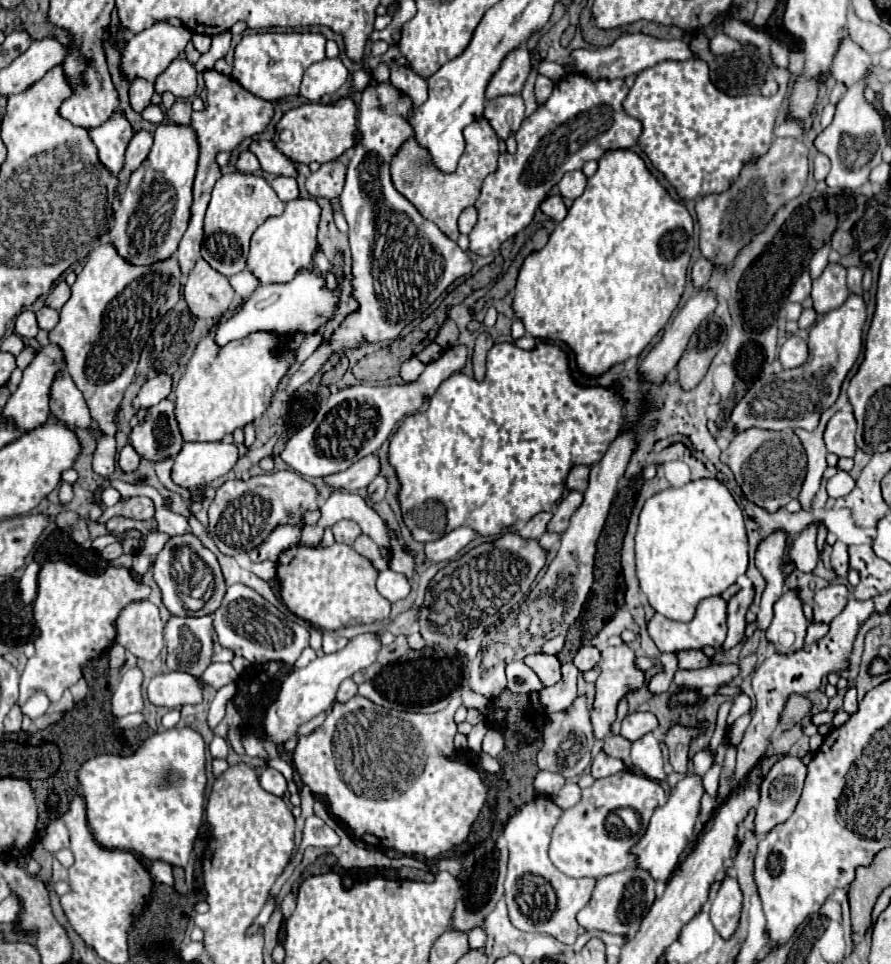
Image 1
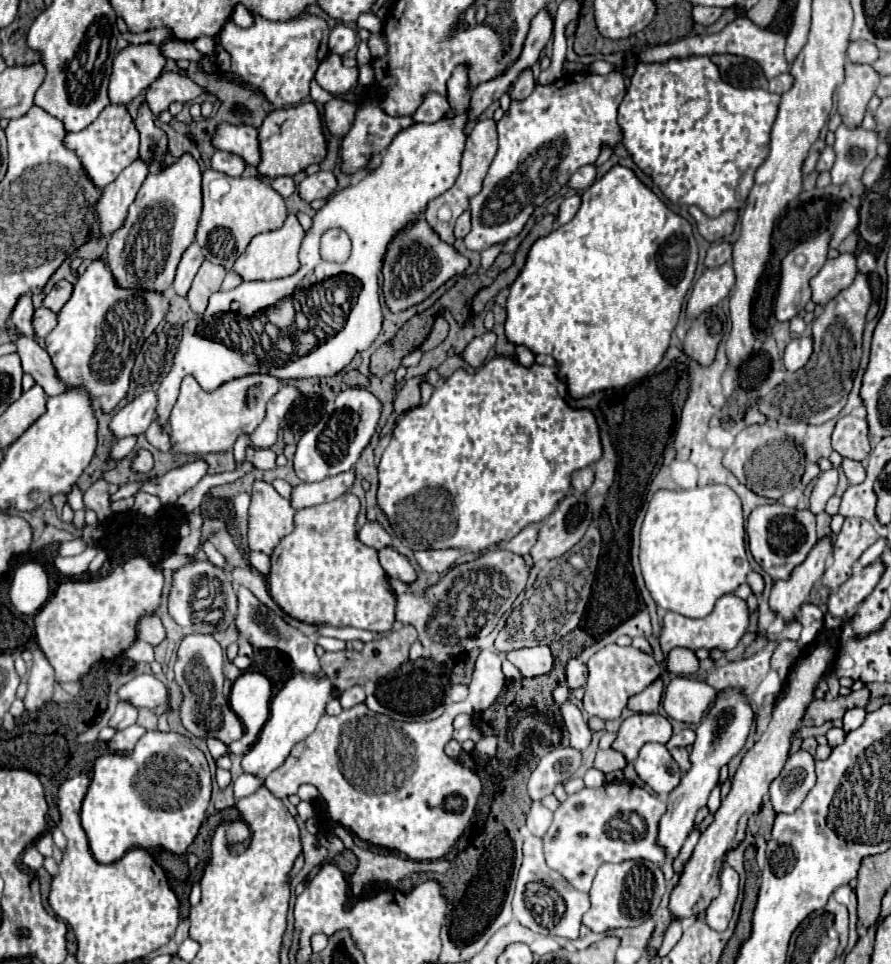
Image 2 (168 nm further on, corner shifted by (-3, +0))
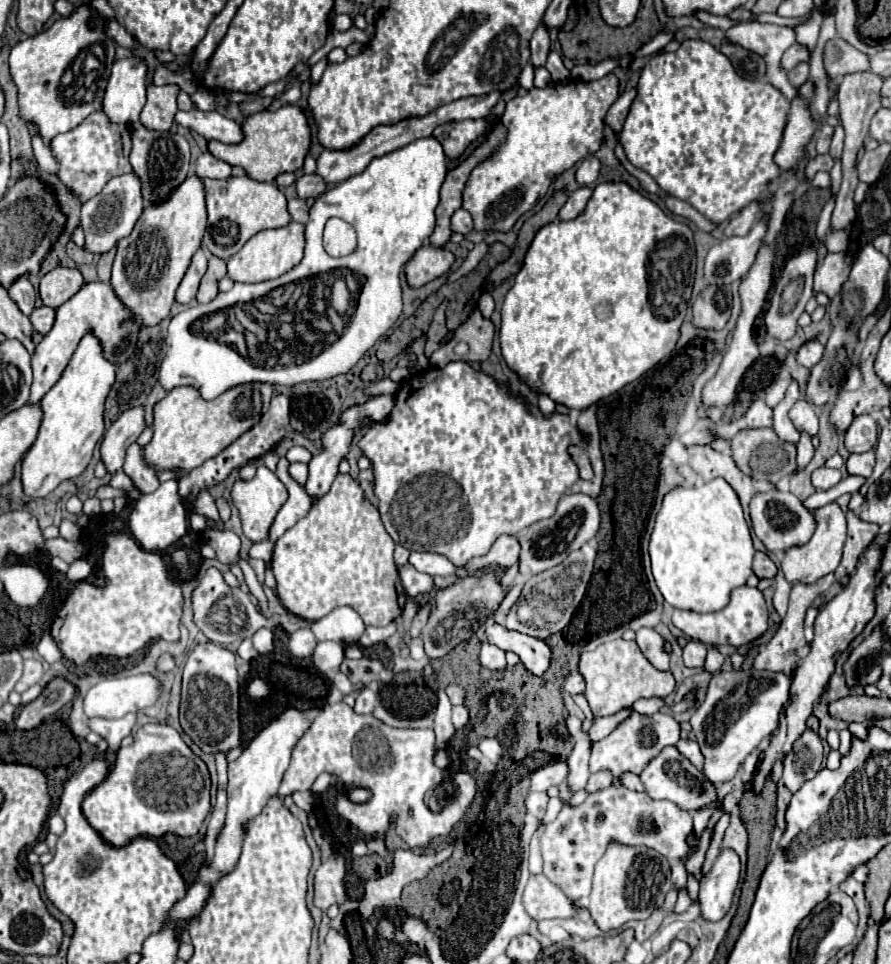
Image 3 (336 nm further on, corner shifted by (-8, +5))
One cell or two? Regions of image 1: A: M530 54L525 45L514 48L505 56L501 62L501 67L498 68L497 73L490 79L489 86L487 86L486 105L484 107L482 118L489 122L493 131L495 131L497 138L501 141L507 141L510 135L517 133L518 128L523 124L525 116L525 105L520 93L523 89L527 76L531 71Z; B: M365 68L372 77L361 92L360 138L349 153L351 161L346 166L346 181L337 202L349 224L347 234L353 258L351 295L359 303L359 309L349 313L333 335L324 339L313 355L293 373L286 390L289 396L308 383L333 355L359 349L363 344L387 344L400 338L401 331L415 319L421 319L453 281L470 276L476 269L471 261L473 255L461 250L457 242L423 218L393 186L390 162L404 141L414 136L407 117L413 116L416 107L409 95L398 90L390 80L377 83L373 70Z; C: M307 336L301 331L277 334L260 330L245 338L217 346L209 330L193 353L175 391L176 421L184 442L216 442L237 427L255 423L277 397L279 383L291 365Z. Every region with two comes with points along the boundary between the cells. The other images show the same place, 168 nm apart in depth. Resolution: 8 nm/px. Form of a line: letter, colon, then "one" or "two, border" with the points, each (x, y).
A: two, border (519, 94), (502, 94), (488, 99)
B: one
C: one

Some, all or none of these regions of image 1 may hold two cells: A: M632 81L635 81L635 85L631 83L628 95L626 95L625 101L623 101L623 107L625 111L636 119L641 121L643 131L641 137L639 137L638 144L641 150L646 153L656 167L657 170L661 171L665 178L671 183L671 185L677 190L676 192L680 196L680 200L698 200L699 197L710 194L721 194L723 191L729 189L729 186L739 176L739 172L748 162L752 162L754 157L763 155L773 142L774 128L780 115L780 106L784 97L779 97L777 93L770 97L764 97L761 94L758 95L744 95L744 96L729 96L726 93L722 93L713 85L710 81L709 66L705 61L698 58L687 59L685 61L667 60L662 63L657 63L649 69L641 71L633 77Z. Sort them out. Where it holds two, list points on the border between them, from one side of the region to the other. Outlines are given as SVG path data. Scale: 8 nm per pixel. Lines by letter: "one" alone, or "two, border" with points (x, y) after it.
A: one

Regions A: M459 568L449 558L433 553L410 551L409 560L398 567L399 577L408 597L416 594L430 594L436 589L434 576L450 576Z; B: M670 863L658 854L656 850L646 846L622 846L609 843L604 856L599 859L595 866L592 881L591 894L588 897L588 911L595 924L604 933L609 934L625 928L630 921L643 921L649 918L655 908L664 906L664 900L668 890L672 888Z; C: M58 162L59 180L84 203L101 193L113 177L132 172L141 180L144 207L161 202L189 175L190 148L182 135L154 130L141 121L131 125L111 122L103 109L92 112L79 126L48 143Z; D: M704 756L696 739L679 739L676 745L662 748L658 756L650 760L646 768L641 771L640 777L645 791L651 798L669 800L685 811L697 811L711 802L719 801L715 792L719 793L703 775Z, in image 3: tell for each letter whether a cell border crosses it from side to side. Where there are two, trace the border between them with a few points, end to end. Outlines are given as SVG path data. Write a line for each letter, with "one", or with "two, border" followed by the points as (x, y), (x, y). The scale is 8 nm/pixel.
A: two, border (408, 560), (417, 570), (428, 573), (432, 577)
B: one
C: two, border (130, 125), (131, 148), (129, 160), (132, 170)
D: two, border (676, 745), (675, 747), (701, 770)

